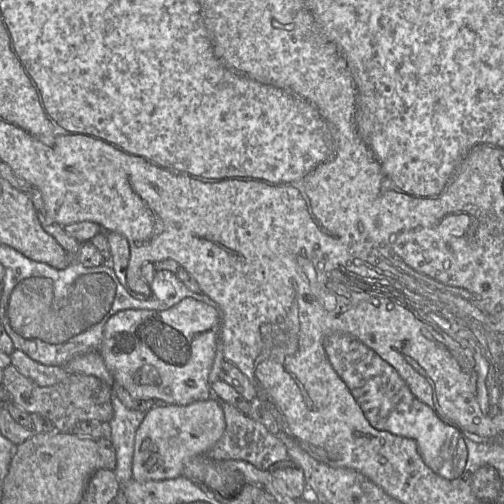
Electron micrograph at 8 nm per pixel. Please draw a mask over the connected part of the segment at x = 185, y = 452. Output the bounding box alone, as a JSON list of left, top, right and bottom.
[132,397,225,481]

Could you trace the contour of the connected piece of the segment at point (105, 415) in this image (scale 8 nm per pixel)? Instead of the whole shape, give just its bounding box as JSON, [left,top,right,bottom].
[2,365,113,433]

